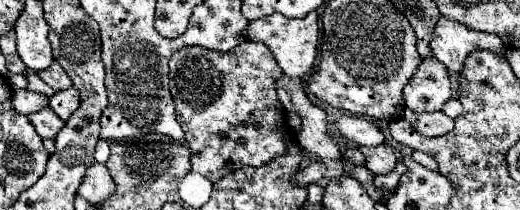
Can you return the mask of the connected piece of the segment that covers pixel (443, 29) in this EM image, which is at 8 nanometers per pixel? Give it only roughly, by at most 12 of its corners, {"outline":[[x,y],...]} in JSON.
{"outline":[[438,22],[430,48],[460,74],[474,50],[504,54],[500,36]]}

